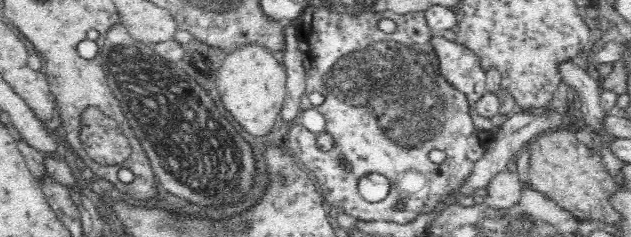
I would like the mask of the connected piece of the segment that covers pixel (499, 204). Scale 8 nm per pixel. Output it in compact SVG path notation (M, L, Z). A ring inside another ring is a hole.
M512 167L500 173L484 192L484 205L494 211L505 212L518 205L521 199L521 183Z

